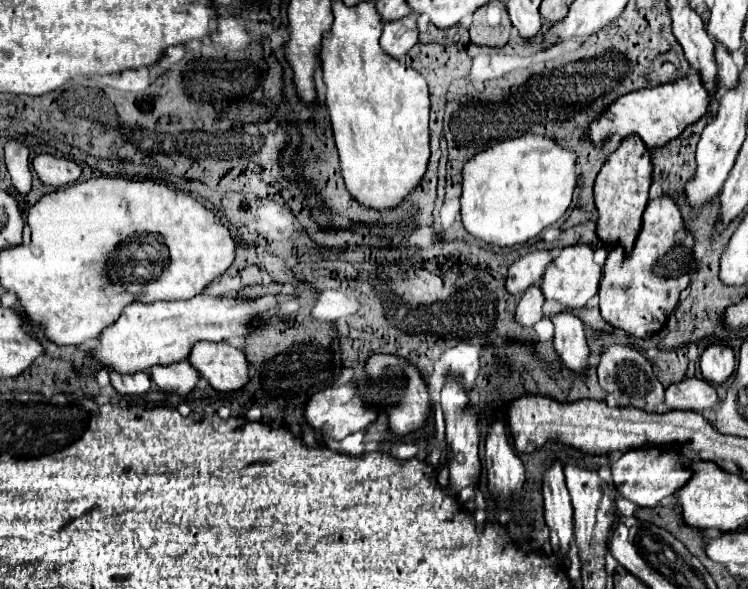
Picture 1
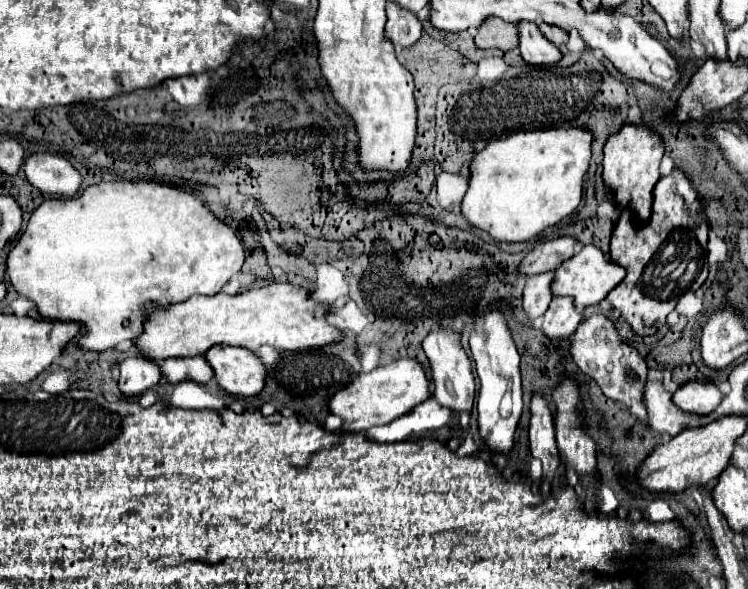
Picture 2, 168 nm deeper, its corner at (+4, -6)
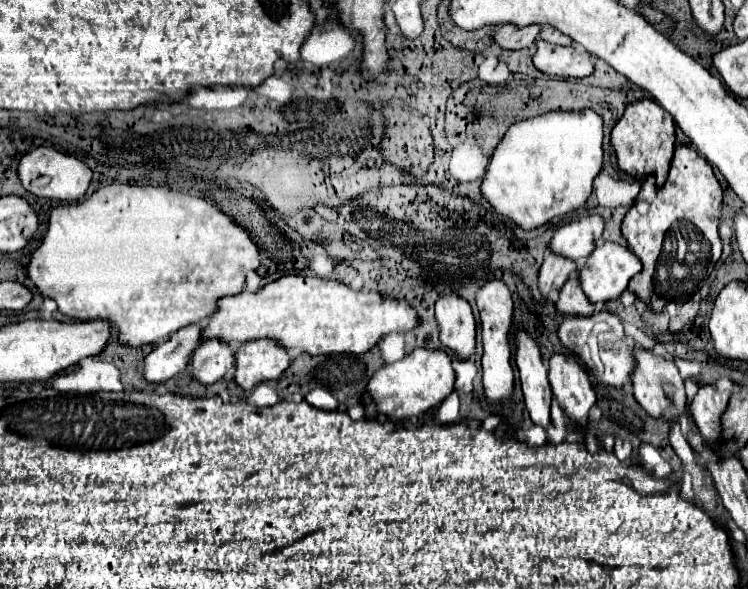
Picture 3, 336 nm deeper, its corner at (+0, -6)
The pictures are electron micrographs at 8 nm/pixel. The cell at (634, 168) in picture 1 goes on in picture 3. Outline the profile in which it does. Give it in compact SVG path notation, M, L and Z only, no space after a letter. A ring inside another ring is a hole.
M642 98L634 104L626 106L624 116L612 130L612 146L618 156L618 166L630 176L656 176L658 186L666 182L668 168L674 156L674 118L654 100Z

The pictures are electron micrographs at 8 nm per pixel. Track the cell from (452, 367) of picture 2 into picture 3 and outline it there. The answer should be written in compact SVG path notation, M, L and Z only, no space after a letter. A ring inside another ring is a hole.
M456 292L440 294L436 300L436 320L440 326L440 342L454 350L462 360L474 352L476 322L470 304Z

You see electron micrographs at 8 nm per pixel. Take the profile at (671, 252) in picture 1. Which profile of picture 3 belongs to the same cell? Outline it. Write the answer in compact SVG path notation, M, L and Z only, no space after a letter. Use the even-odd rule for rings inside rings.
M678 144L664 186L656 186L656 178L648 176L622 222L628 246L642 260L642 272L630 280L628 290L656 312L672 300L678 304L690 300L712 274L722 254L718 234L720 208L722 186L712 166L692 146Z

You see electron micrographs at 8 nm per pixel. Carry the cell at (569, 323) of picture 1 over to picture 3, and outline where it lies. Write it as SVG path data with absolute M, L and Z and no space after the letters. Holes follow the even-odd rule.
M576 274L570 276L570 280L560 289L555 306L557 312L561 314L588 316L594 312L594 304L588 302L588 298L582 294Z

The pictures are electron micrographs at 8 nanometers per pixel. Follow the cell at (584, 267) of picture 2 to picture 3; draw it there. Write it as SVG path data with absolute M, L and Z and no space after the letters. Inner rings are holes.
M598 242L580 270L580 284L590 302L610 302L628 288L630 278L640 270L642 262L630 248L614 242Z

